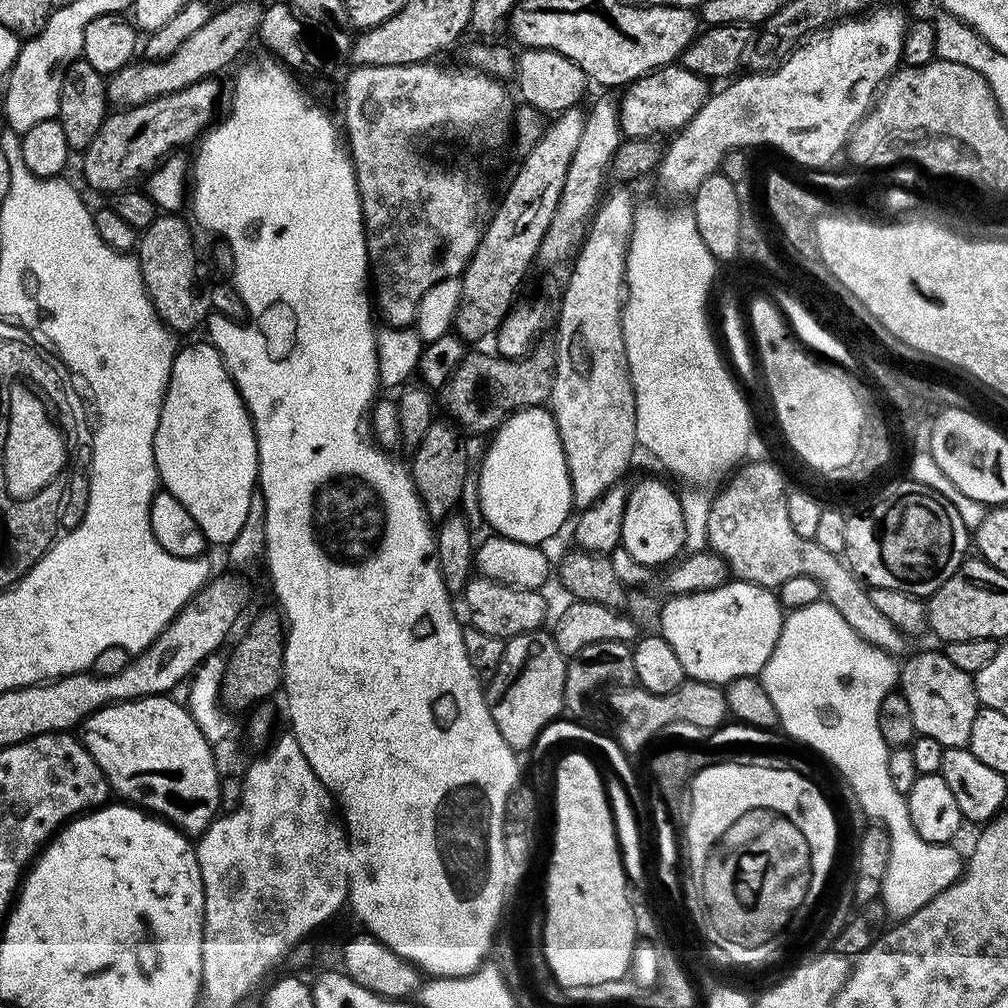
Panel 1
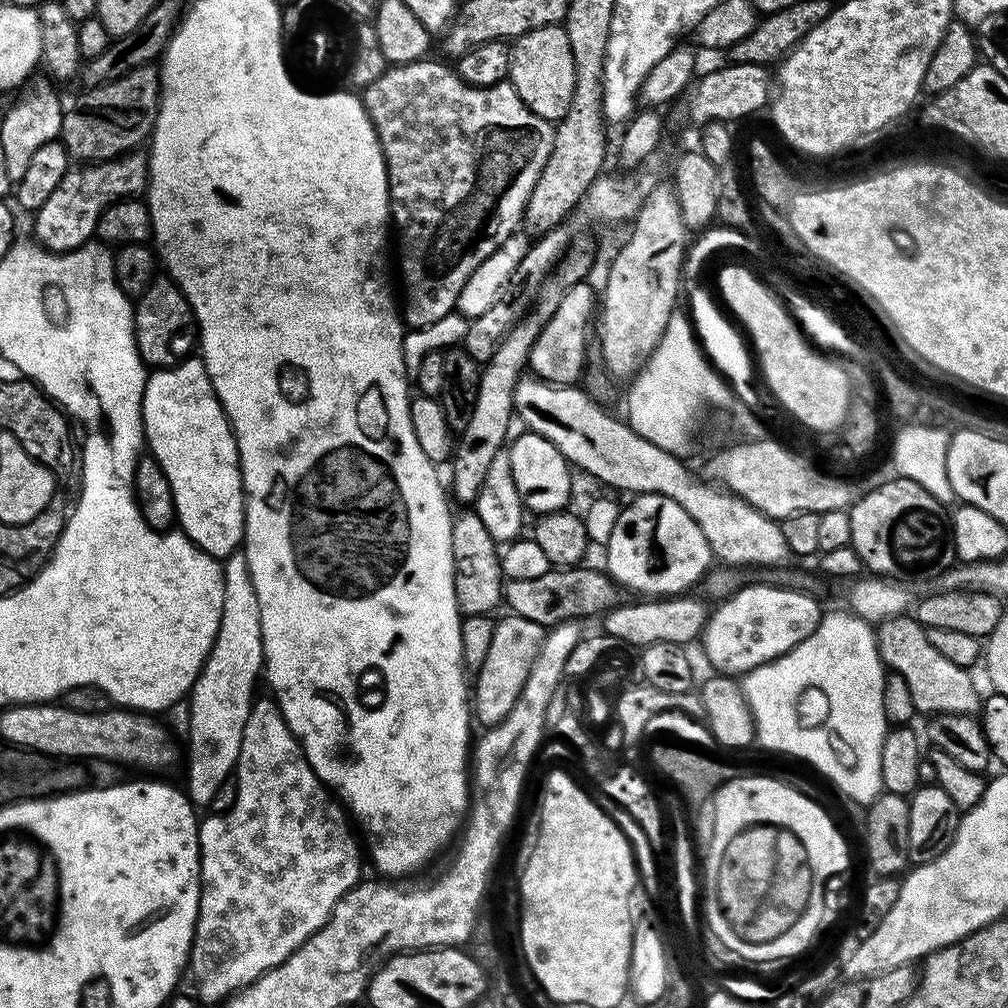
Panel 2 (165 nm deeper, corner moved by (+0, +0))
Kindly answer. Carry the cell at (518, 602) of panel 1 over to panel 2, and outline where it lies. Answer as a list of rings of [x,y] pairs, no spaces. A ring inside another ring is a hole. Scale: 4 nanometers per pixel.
[[[474,510],[457,511],[452,517],[452,557],[456,567],[456,577],[454,578],[456,605],[460,607],[461,613],[464,616],[487,616],[495,613],[495,608],[499,604],[501,606],[504,600],[506,577],[500,570],[501,553],[498,551],[497,541],[493,540],[490,530],[486,530],[486,526],[482,526],[482,518],[478,518],[478,514]]]

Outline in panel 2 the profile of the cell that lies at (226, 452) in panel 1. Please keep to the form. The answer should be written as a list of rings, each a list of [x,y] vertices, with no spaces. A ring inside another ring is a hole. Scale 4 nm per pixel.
[[[199,358],[182,360],[175,366],[161,368],[149,375],[147,381],[148,397],[142,413],[146,448],[149,453],[152,451],[151,459],[164,471],[164,476],[168,480],[168,485],[172,491],[172,501],[176,507],[175,523],[179,530],[187,535],[192,543],[196,544],[202,551],[215,558],[228,558],[241,547],[244,539],[244,481],[240,479],[240,451],[236,445],[236,435],[233,434],[232,426],[228,423],[228,415],[224,413],[224,407],[220,405],[220,401],[216,399],[212,391],[212,383],[208,380],[203,360]]]

